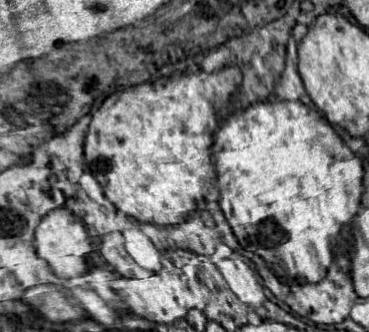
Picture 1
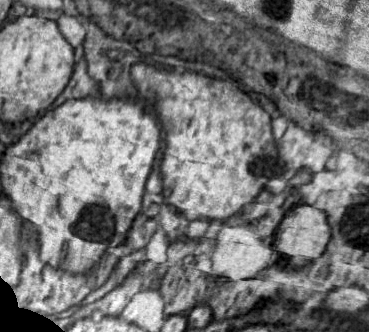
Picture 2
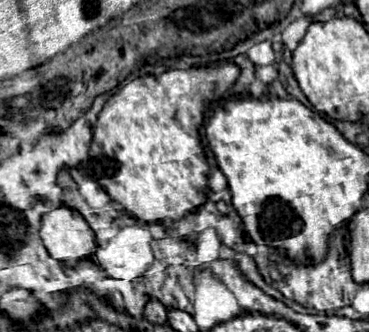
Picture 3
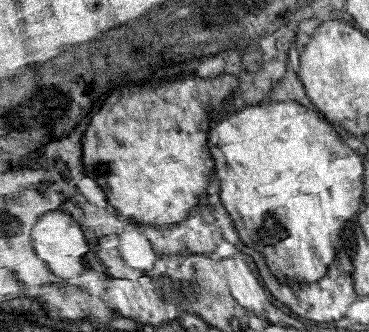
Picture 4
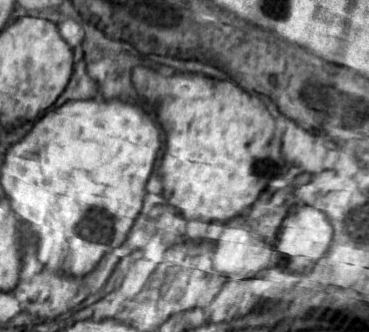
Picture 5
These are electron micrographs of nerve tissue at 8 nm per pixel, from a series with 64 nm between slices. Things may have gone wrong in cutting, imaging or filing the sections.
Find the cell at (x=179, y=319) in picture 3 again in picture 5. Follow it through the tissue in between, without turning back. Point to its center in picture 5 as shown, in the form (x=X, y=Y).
(x=169, y=330)

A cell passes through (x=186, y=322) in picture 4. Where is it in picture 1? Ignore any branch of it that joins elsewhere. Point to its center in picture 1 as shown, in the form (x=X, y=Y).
(x=198, y=321)

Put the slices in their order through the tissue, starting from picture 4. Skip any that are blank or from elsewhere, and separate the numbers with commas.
4, 1, 5, 2, 3

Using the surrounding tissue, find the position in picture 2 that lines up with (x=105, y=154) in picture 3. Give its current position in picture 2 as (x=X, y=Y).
(x=259, y=154)

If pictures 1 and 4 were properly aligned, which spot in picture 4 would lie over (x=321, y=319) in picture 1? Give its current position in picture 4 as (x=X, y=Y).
(x=320, y=317)

